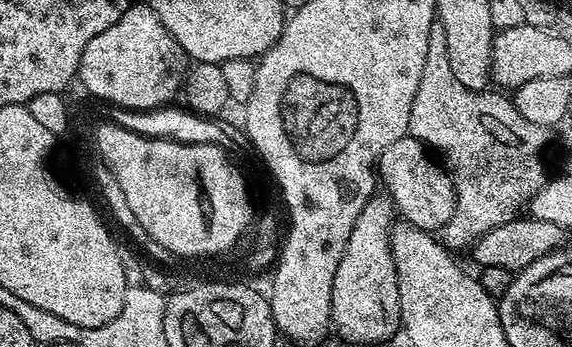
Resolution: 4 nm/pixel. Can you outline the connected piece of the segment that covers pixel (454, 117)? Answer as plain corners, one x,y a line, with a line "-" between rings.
433,33
428,42
422,81
418,81
418,93
410,109
408,135
429,148
444,151
442,163
451,174
456,204
454,217
442,228
442,243
452,253
458,253
463,247
464,250
471,248
490,229
498,229
498,225
517,218
520,209
531,204
550,178
549,172
544,172
544,159
540,156
544,147
542,140
495,139
504,127
504,115
500,111
485,113
484,135
452,135
463,127
475,125
480,115
480,98
454,77
441,36

